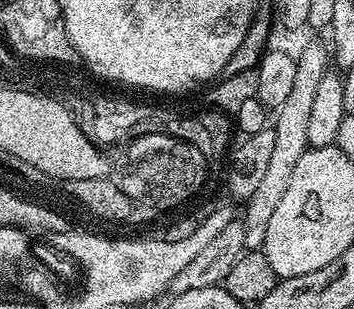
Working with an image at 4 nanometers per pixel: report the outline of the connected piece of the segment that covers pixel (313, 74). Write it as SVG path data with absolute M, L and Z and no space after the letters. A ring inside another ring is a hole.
M308 43L301 51L298 51L294 90L287 95L286 101L282 101L280 107L275 108L274 118L270 123L275 136L271 160L263 180L259 182L258 189L243 204L244 245L249 251L258 251L263 248L266 241L266 228L270 225L270 213L274 213L278 201L285 195L286 185L294 173L294 165L298 165L298 157L302 157L302 153L309 148L306 141L306 128L310 117L310 108L315 94L318 93L319 82L330 69L330 51L325 44L324 47L320 43Z

